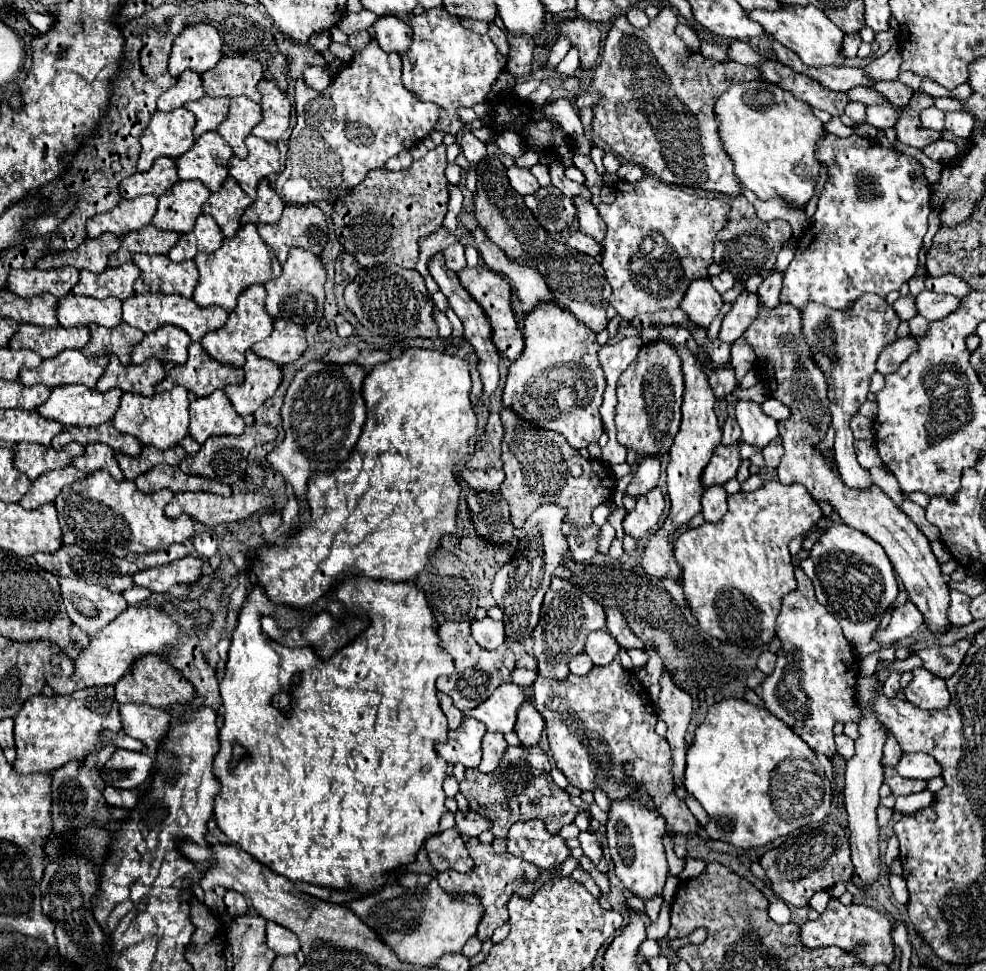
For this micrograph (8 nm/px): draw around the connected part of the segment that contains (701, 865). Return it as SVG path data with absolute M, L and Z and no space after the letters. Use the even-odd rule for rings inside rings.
M687 858L685 868L683 868L683 872L679 874L679 878L681 878L681 880L697 878L697 876L701 876L701 874L705 872L705 868L707 868L707 862L705 862L703 858Z

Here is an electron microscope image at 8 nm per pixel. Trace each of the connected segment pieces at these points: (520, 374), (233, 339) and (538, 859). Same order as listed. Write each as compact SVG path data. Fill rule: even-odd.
M557 302L531 310L523 324L525 352L509 368L503 404L517 410L531 424L563 434L573 448L587 448L587 444L597 442L603 434L599 406L607 384L597 360L597 334L581 326Z
M261 284L249 286L237 302L237 308L229 314L227 324L211 334L205 334L205 338L201 340L201 346L205 348L205 352L213 358L219 360L223 364L233 364L233 366L243 366L245 364L245 352L259 340L265 340L273 330L273 318L269 318L269 314L265 312L265 288Z
M541 820L517 822L509 830L507 852L513 856L521 856L523 860L539 866L541 870L547 870L569 856L563 838L559 834L549 834Z

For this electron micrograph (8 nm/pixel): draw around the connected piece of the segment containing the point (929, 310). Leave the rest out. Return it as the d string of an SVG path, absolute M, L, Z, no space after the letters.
M923 290L915 298L915 302L917 302L917 312L927 320L941 320L960 306L959 298L955 298L951 294L929 292L929 290Z

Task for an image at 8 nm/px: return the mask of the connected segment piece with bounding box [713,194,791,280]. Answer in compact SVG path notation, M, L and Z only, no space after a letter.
M741 194L733 198L731 212L729 212L729 224L717 234L715 240L715 254L713 260L723 268L729 270L735 278L747 280L753 274L759 274L761 270L771 270L775 266L775 258L779 250L785 246L785 242L791 238L791 226L785 220L771 220L763 222L757 214L753 204L747 202L747 198Z

